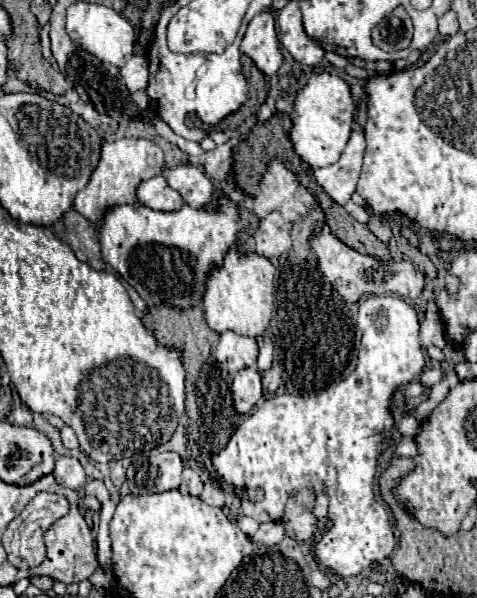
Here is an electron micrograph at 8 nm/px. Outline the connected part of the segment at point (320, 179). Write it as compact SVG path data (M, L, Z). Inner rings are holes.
M352 132L342 156L338 162L326 168L314 170L316 182L324 188L324 192L340 206L344 206L350 196L354 194L360 170L362 170L362 158L366 150L366 140L362 132Z

